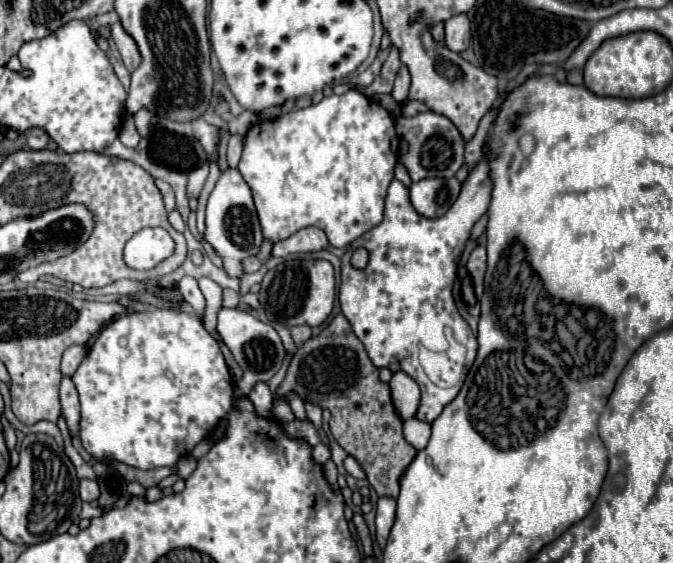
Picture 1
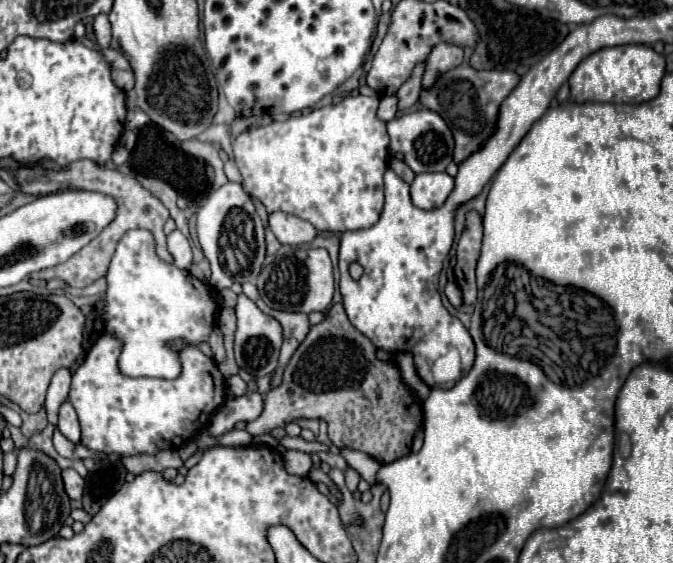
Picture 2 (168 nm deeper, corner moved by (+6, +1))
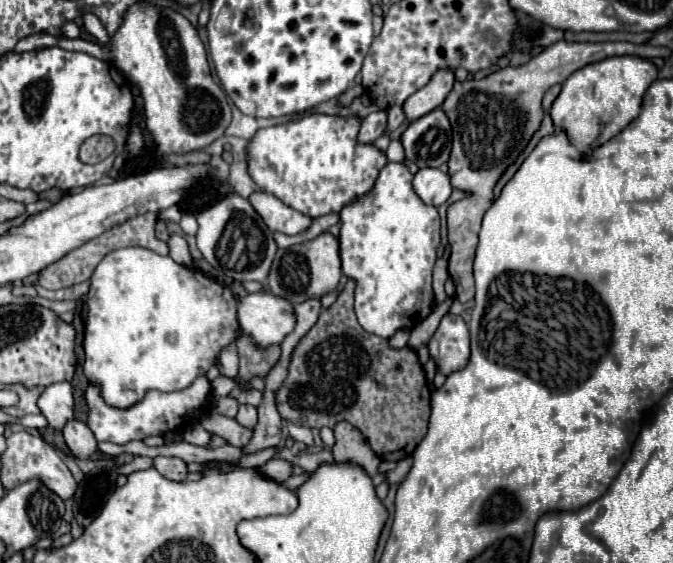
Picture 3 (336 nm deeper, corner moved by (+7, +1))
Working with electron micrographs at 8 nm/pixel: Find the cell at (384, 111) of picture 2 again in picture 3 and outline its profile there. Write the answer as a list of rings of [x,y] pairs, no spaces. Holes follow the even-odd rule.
[[[373,111],[373,113],[369,113],[369,115],[363,119],[363,123],[361,123],[359,141],[361,141],[361,143],[373,143],[373,141],[379,139],[385,131],[387,131],[387,113],[385,113],[385,111]]]

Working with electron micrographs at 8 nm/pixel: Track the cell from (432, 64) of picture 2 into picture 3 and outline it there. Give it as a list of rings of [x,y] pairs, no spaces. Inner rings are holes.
[[[441,67],[439,71],[435,71],[435,75],[431,77],[431,81],[421,87],[419,91],[415,91],[405,103],[403,103],[403,109],[405,109],[405,115],[409,121],[413,119],[419,119],[423,117],[425,113],[433,111],[435,107],[439,107],[447,93],[451,91],[455,83],[455,75],[449,67]]]

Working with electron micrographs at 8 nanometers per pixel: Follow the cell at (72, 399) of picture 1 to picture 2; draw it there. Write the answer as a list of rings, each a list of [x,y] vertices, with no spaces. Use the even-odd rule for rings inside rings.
[[[66,401],[60,407],[60,421],[58,421],[58,429],[62,431],[64,437],[68,437],[72,443],[80,441],[80,425],[78,425],[78,417],[74,407],[70,405],[70,401]]]

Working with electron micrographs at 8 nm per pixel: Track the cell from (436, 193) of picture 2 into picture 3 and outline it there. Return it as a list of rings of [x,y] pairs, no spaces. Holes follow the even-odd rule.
[[[419,169],[413,179],[413,189],[425,205],[443,205],[451,197],[449,175],[439,169]]]

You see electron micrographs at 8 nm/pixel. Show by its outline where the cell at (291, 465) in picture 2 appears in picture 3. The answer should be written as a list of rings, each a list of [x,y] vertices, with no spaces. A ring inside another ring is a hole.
[[[271,459],[267,465],[261,467],[261,473],[265,473],[267,477],[283,483],[293,475],[293,463],[285,461],[285,459]]]

